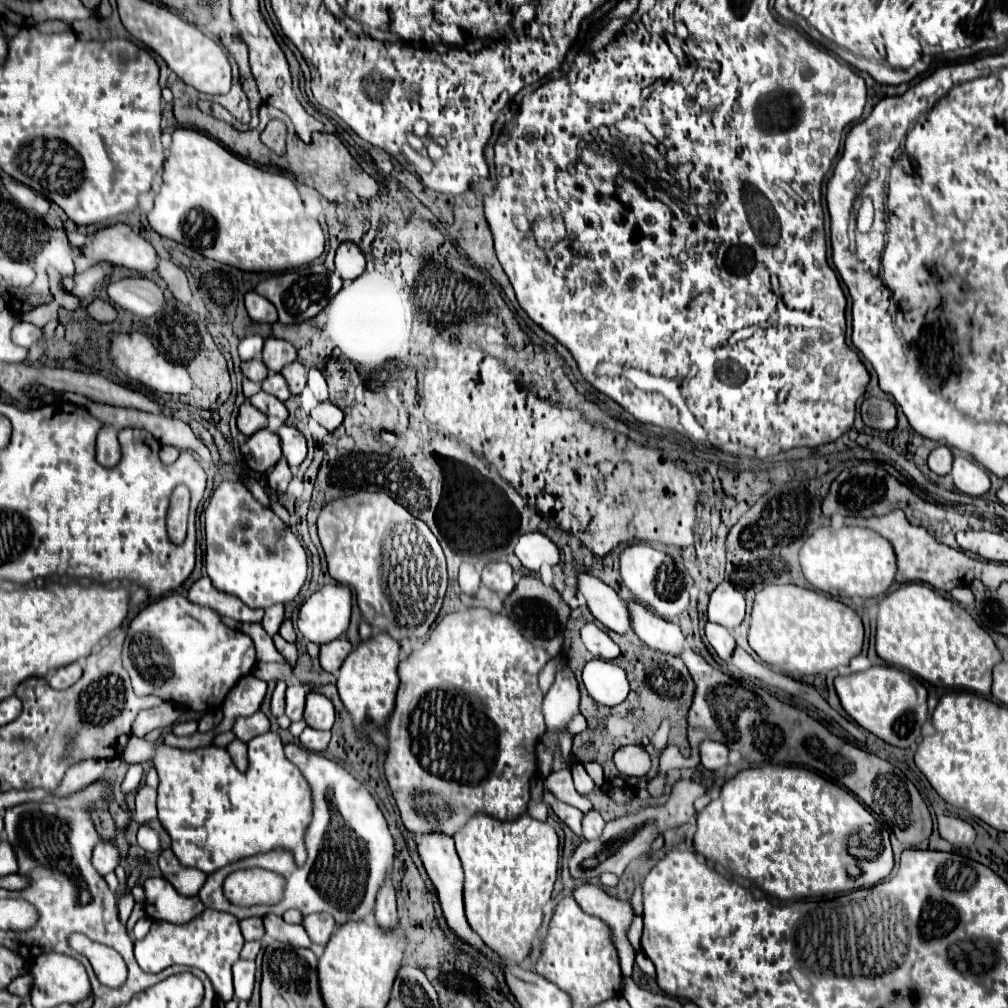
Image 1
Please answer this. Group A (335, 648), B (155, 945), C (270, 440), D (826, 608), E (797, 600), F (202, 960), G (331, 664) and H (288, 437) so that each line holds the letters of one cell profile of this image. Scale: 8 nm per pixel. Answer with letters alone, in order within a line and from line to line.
A G
B F
C
D E
H

